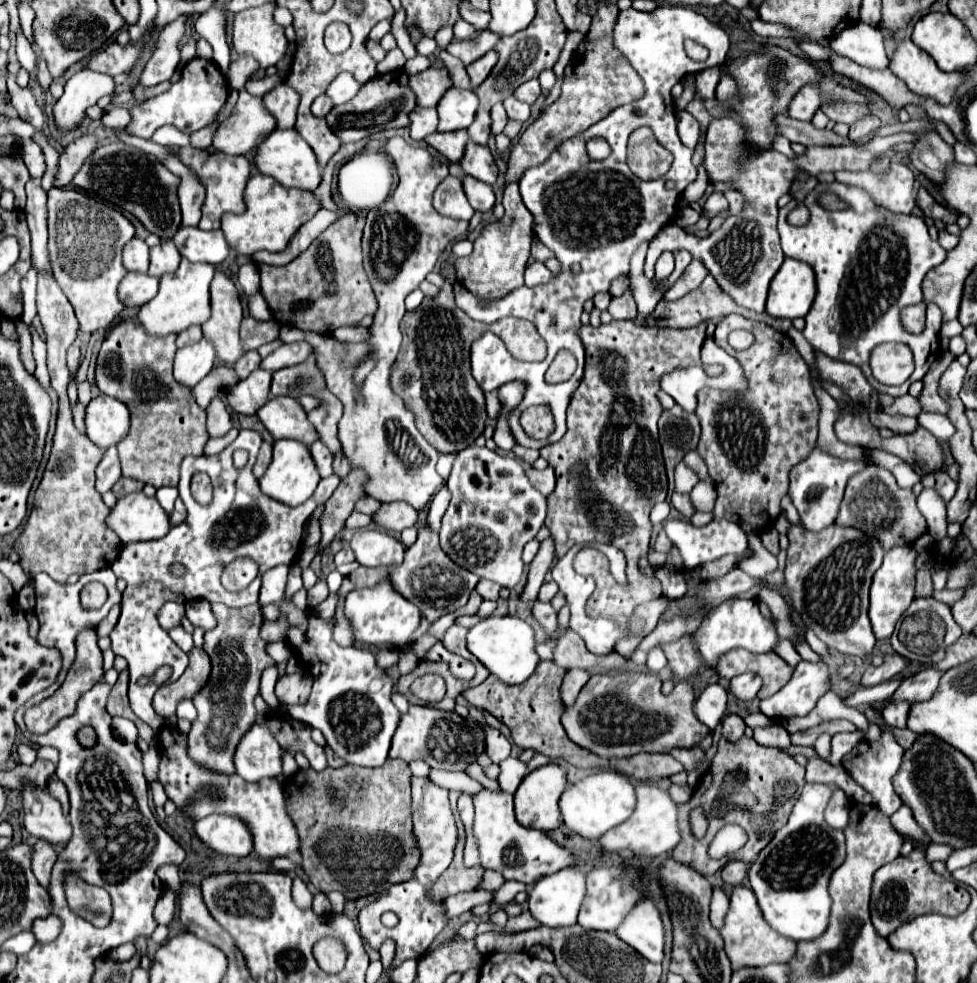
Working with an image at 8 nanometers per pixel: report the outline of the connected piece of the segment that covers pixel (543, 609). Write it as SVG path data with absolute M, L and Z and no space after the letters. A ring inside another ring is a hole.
M535 601L535 605L533 605L533 617L539 621L539 625L543 627L543 631L547 635L553 635L555 639L559 637L559 633L557 633L557 613L551 607L551 603Z

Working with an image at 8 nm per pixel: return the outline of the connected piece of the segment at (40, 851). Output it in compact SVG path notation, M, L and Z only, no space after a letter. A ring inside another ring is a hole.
M37 841L35 845L35 853L33 853L33 873L37 877L37 881L43 887L49 887L49 879L51 879L51 867L57 859L57 851L51 843L47 841Z

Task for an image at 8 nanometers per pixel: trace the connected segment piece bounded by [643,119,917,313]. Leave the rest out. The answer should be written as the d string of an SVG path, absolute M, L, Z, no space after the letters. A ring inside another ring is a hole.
M713 119L713 123L707 129L707 141L705 141L705 169L709 183L731 183L735 191L739 191L745 197L743 209L739 215L729 217L713 235L707 239L699 239L683 231L681 227L669 223L659 231L659 235L653 237L647 259L645 259L645 277L653 279L653 267L657 257L663 251L677 251L685 249L691 253L693 259L699 259L709 273L715 277L717 285L731 295L731 299L747 307L755 313L765 311L765 299L769 281L779 271L785 255L779 245L779 233L777 233L777 201L785 193L789 193L791 183L797 175L797 171L811 173L817 177L819 173L835 173L835 171L869 171L873 163L877 163L879 155L885 153L891 145L902 142L915 142L917 136L911 132L900 132L891 137L875 137L867 143L841 145L841 147L807 147L803 155L797 155L795 159L785 157L783 153L775 149L753 149L747 145L743 127L733 119Z

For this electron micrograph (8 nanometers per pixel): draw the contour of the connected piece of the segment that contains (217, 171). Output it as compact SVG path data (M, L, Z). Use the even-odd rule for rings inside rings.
M183 147L179 153L181 163L189 165L199 179L203 181L205 189L207 189L207 197L205 203L201 207L201 221L197 227L201 229L219 229L219 221L223 213L243 213L245 211L245 201L243 201L243 191L245 191L245 183L251 175L251 161L245 155L233 157L233 155L223 155L215 149L211 149L213 153L201 151L201 149L193 149L193 147Z

